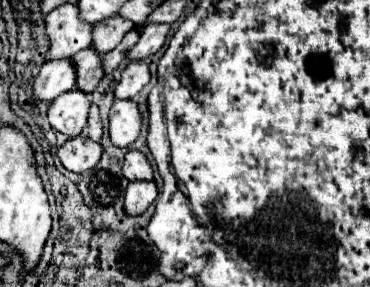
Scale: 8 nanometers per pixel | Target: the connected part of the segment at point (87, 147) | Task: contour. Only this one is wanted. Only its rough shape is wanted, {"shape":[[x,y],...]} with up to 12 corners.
{"shape":[[76,136],[58,146],[66,170],[82,174],[102,156],[98,142]]}

